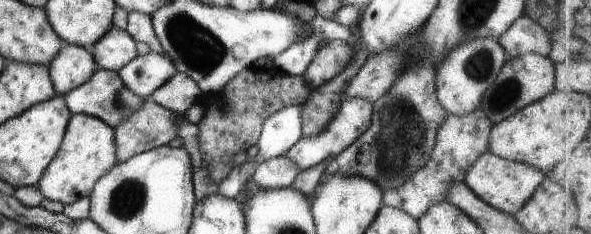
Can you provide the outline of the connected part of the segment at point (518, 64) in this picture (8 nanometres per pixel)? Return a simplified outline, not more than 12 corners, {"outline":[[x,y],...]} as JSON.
{"outline":[[549,57],[507,58],[481,98],[493,124],[555,88]]}

